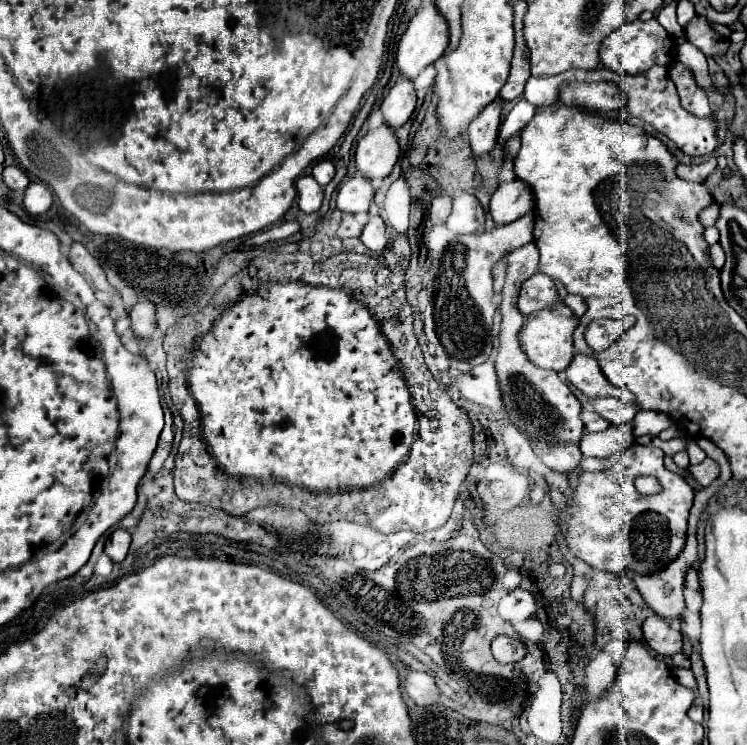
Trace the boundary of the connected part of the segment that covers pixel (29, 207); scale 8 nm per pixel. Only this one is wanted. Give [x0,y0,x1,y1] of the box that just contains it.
[24,182,52,216]

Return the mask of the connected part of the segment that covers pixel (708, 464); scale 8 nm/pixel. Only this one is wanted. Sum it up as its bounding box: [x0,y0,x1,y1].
[690,458,720,486]

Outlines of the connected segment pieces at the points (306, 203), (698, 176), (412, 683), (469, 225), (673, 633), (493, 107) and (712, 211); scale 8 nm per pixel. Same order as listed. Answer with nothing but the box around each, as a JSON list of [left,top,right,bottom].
[[296,176,324,214],[676,158,716,182],[404,670,440,706],[448,192,486,234],[642,616,684,656],[468,100,502,156],[699,203,720,228]]

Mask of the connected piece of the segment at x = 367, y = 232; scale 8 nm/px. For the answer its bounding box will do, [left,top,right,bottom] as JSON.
[360,216,388,254]

